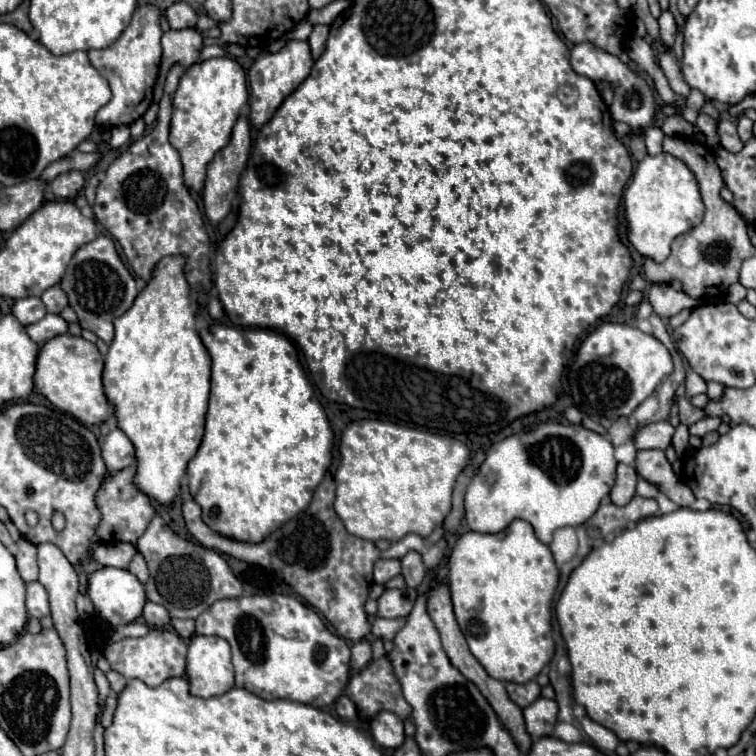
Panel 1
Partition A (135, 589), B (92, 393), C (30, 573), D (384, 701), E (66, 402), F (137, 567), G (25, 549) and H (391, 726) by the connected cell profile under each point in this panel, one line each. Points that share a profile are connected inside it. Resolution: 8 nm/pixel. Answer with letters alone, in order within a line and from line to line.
A
B E
C G
D
F
H

